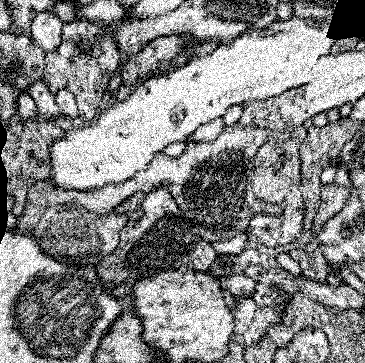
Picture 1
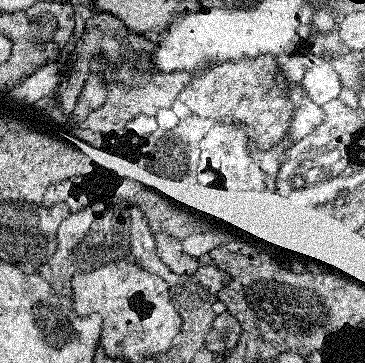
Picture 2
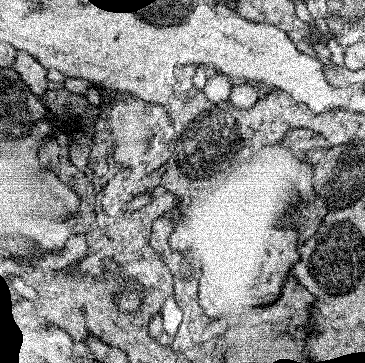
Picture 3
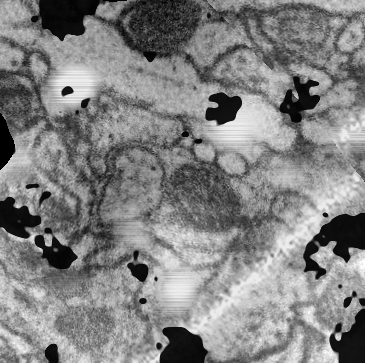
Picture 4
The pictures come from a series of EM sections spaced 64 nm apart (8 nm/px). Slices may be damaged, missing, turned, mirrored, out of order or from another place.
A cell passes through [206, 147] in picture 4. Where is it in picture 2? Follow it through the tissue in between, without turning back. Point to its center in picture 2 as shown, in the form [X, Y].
[166, 120]

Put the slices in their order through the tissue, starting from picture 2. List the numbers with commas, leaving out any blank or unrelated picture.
2, 4, 3, 1

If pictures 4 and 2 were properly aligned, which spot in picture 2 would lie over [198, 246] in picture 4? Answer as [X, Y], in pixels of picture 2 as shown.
[172, 223]

